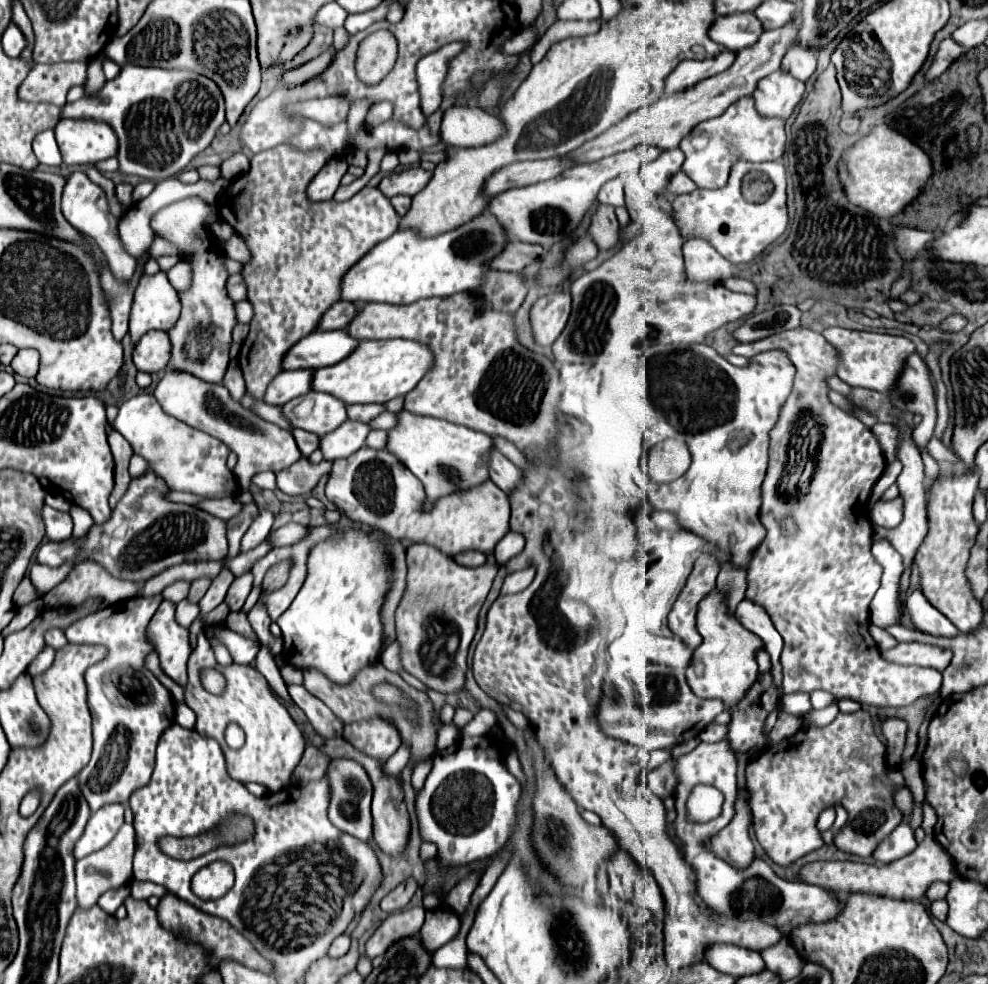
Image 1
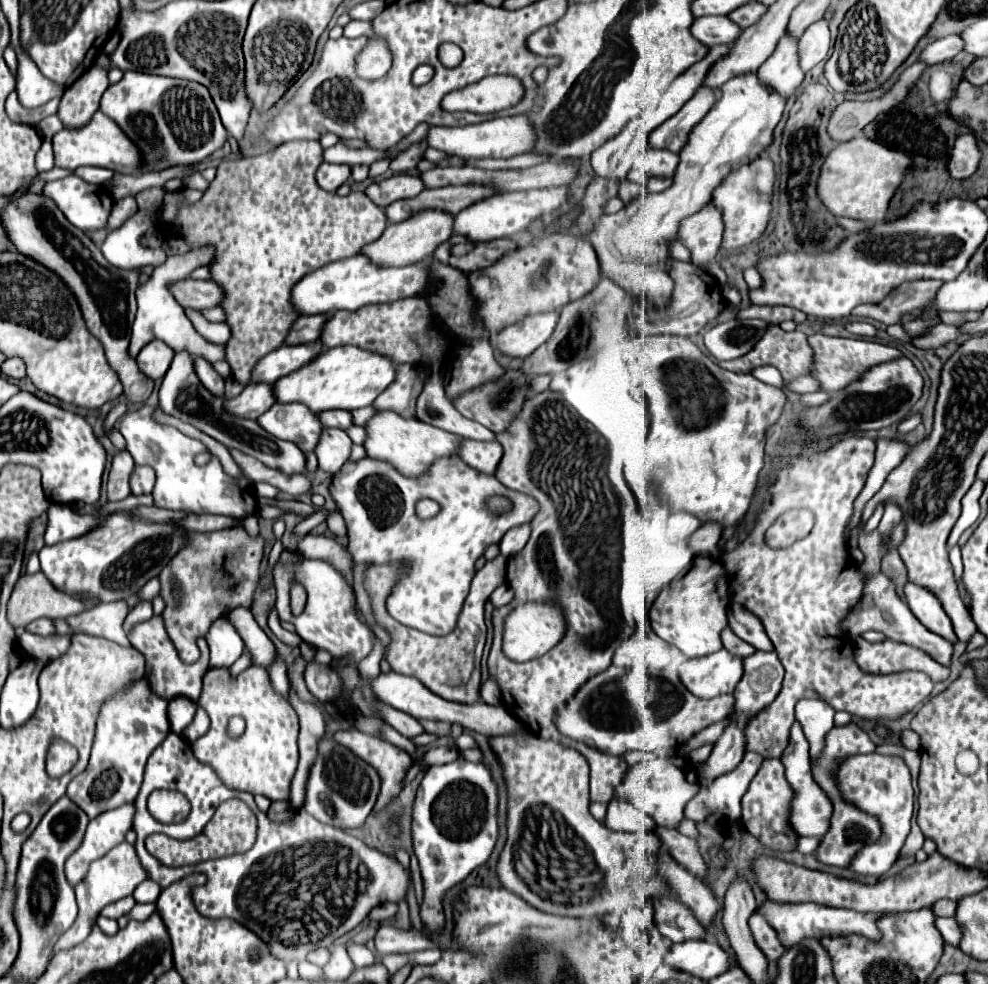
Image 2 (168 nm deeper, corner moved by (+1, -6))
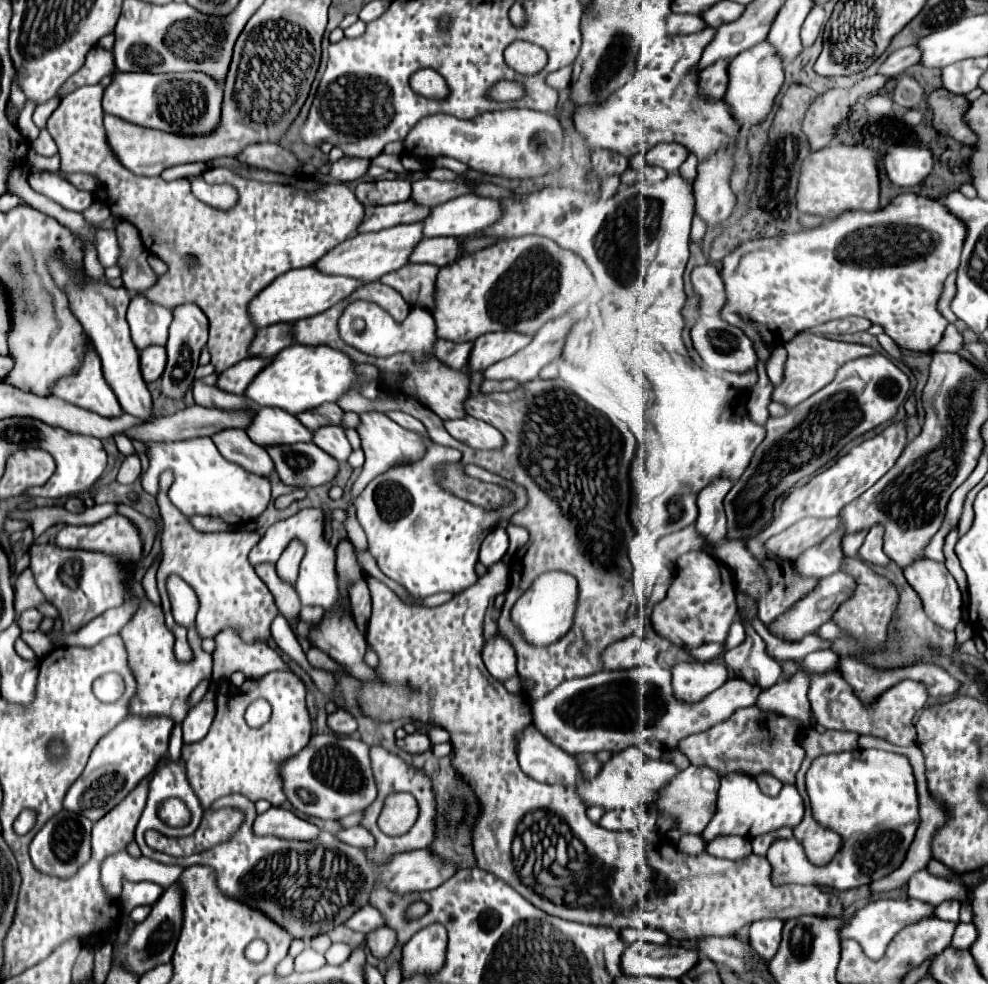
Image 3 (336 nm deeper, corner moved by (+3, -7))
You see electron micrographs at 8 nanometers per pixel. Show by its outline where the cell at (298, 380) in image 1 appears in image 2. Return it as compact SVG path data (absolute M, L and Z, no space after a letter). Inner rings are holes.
M250 384L236 398L226 398L224 408L228 408L230 414L236 414L238 418L256 420L274 402L276 402L276 398L272 394L270 384Z

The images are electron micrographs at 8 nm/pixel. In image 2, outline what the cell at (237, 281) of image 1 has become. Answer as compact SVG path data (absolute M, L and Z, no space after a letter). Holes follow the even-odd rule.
M184 278L170 284L168 290L172 290L172 296L176 298L176 302L180 302L182 308L196 308L196 310L214 308L224 298L222 288L210 280Z

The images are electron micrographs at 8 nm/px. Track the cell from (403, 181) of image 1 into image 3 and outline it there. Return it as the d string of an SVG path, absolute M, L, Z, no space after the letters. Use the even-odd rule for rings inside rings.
M392 179L392 181L362 181L356 187L356 197L364 207L374 205L390 205L410 199L412 189L410 181L406 179Z

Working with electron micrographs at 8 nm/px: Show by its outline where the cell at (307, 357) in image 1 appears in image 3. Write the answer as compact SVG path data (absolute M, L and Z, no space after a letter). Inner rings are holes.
M250 357L244 359L242 363L230 367L230 371L220 373L216 387L222 387L228 393L234 395L244 395L244 391L248 389L248 385L256 379L256 375L270 363L270 359L262 359L262 357Z

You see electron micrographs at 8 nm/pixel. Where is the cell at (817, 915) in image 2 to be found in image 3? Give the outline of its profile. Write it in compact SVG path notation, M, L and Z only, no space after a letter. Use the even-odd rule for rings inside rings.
M878 899L878 901L870 901L866 907L858 909L846 923L840 925L838 935L840 935L840 939L858 941L862 951L870 959L882 959L888 943L892 941L892 937L902 927L906 927L908 923L916 923L922 917L932 917L932 911L934 911L934 905L922 903L918 899Z

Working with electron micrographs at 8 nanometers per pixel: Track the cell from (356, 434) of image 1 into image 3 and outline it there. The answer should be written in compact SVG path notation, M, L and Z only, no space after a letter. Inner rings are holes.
M336 425L320 427L318 431L314 431L314 443L330 457L334 457L338 463L346 463L348 455L352 453L352 447L344 435L344 429Z

